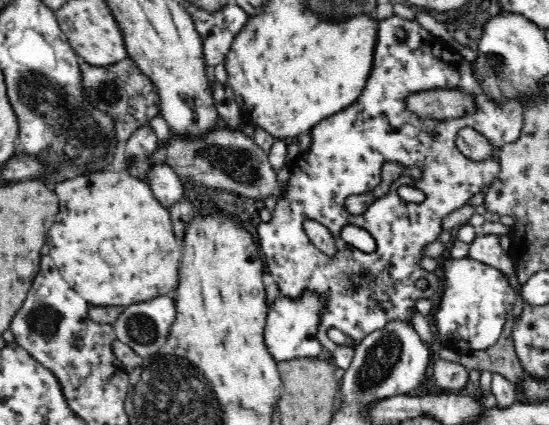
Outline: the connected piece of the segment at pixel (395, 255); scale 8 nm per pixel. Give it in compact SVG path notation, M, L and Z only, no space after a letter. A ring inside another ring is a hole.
M392 16L392 18L383 19L380 22L377 22L377 43L375 46L374 51L374 62L373 67L368 77L368 80L365 84L364 91L362 95L357 98L356 102L352 104L352 106L348 106L346 110L342 110L338 112L338 114L334 114L334 116L330 116L330 118L326 118L321 122L318 122L310 131L310 147L309 150L305 153L300 153L300 156L296 158L296 161L293 162L290 167L290 176L289 176L289 189L287 190L287 195L282 197L281 199L277 200L275 209L271 213L271 220L267 222L263 222L256 228L256 232L258 232L258 236L256 237L257 242L259 243L259 248L262 254L262 257L266 259L266 272L271 274L277 282L279 286L279 292L281 295L284 296L291 296L292 298L296 298L296 296L300 296L304 292L308 290L313 290L318 294L325 294L327 298L327 305L323 315L321 316L321 321L318 327L317 337L318 340L321 342L325 352L327 354L332 354L332 358L334 362L336 362L336 366L340 367L340 369L344 369L345 371L350 368L350 364L352 364L352 359L354 358L355 353L355 346L365 337L368 336L371 332L380 330L380 328L384 328L386 322L388 320L405 320L409 322L410 318L410 310L414 308L414 302L418 300L418 298L430 298L430 300L438 300L436 296L440 296L440 292L442 292L442 279L439 278L438 272L428 273L418 267L418 260L422 258L422 248L426 246L426 243L430 244L437 240L438 235L440 235L442 231L442 218L446 216L446 214L450 214L450 212L454 212L454 210L458 210L458 208L462 208L466 202L468 202L469 198L472 198L474 194L478 194L478 192L483 192L484 189L496 178L498 177L500 171L500 159L496 157L496 151L503 147L506 144L515 142L520 136L523 126L523 108L522 104L518 101L514 101L514 98L499 98L498 101L494 101L494 98L488 97L488 93L484 91L481 85L481 78L478 79L476 77L476 72L474 70L474 65L460 53L458 53L449 43L445 40L442 40L435 35L432 35L427 29L424 29L416 21L415 19L409 20L400 16ZM397 30L402 30L405 32L405 39L401 41L398 39ZM440 86L457 86L457 88L463 88L468 95L472 95L474 101L476 101L476 105L479 106L478 112L474 112L474 115L464 115L464 118L460 118L460 120L450 120L450 122L443 122L442 124L436 124L434 120L422 120L418 116L415 116L412 112L406 109L404 105L404 100L409 95L414 95L415 93L421 91L432 91L434 88L440 88ZM464 128L472 128L476 133L480 134L482 137L486 138L490 145L492 145L492 157L487 157L486 159L480 161L472 161L470 158L462 155L462 151L456 145L456 138L458 138L458 132L463 130ZM392 161L400 163L402 166L405 167L416 167L420 171L420 178L416 179L414 177L400 177L398 181L392 183L388 191L380 197L376 197L375 200L370 204L367 210L360 214L360 215L352 215L346 211L344 207L344 200L348 198L348 196L352 196L352 194L364 194L365 192L372 192L378 184L380 184L380 168L385 162ZM400 186L414 186L414 188L418 188L418 190L422 190L426 195L424 201L420 203L409 202L406 201L404 198L398 195L398 188ZM304 220L316 220L321 225L324 225L332 234L335 242L335 246L337 248L337 253L333 258L329 258L326 254L323 254L306 236L306 232L303 228ZM346 225L354 225L358 226L370 233L372 238L374 238L376 242L376 249L372 253L366 253L356 249L355 247L346 246L344 240L340 237L341 230ZM419 279L426 280L426 287L420 288L416 284ZM330 328L336 328L336 330L340 330L349 336L352 340L352 345L344 345L344 344L337 344L333 342L330 338L328 338L328 330Z

